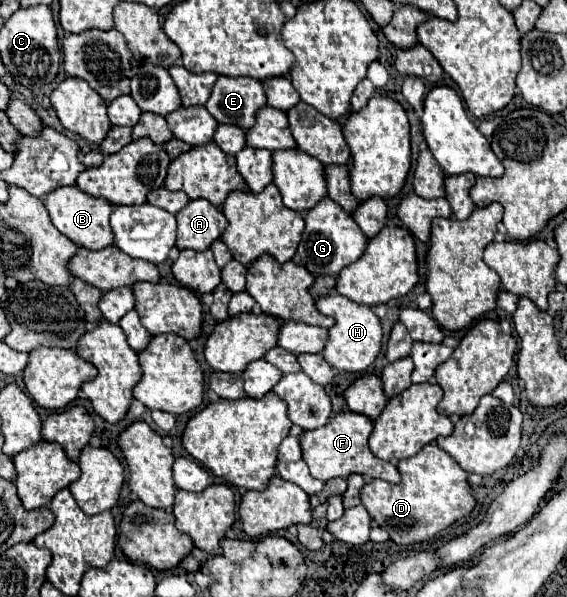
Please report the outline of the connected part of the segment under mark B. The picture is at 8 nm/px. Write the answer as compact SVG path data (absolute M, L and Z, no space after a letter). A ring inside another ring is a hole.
M75 185L73 187L59 187L57 191L51 191L45 197L45 207L51 215L53 225L67 235L75 245L83 245L87 249L103 249L113 245L113 233L109 227L109 213L113 205L105 201L103 197L91 197L87 193L81 193Z

